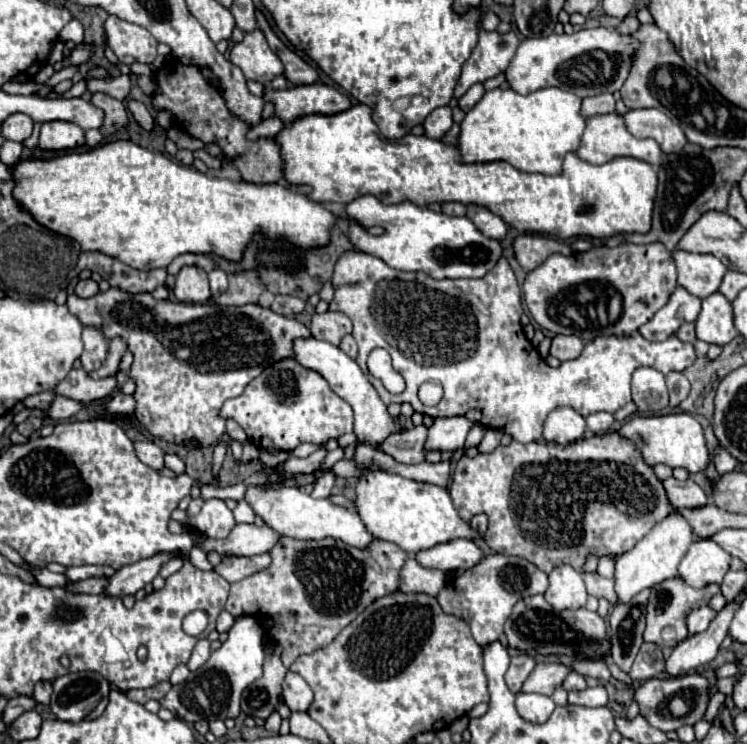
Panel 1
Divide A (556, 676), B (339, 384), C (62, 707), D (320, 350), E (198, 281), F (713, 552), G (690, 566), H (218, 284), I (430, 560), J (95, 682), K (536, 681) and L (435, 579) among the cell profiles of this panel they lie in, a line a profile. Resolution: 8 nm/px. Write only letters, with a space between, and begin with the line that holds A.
A K
B D
C J
E
F G
H
I
L

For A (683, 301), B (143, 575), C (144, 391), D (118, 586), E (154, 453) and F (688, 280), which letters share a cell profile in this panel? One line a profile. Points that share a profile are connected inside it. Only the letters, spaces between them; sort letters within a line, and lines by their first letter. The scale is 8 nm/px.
A
B D
C
E
F

